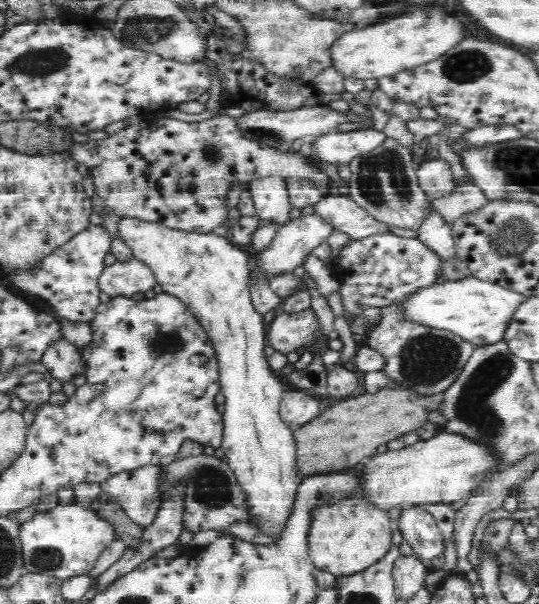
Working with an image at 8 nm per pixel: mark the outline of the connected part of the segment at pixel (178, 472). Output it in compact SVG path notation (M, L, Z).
M205 453L184 456L158 467L156 476L157 502L167 502L176 494L182 502L181 520L183 528L192 533L199 531L222 531L234 520L249 523L248 509L244 504L244 493L237 486L236 478L224 459Z

